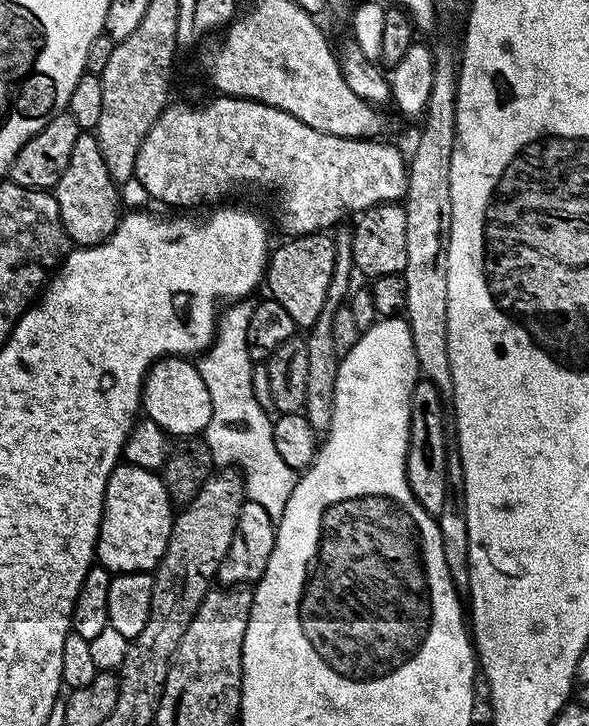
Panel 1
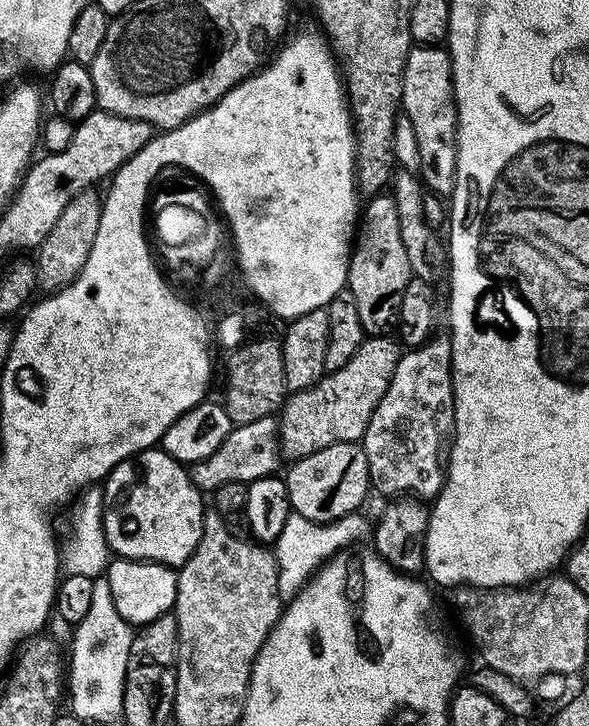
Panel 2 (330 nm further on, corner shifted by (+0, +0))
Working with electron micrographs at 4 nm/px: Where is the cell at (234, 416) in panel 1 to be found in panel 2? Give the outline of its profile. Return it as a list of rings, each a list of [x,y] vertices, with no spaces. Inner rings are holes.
[[[359,511],[351,512],[337,520],[331,520],[325,524],[314,522],[310,518],[302,518],[302,514],[293,512],[286,518],[286,526],[282,526],[282,534],[278,534],[274,545],[274,555],[278,566],[278,590],[281,601],[293,600],[299,594],[304,585],[312,579],[313,574],[337,552],[351,549],[355,540],[366,537],[370,532],[370,520],[360,516]]]

